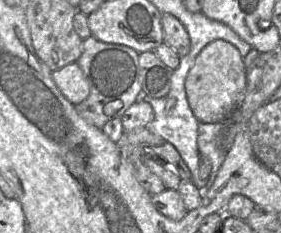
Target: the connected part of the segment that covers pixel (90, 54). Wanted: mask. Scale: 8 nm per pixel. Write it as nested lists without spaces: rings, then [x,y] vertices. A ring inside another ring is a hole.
[[[94,36],[83,40],[81,55],[76,63],[89,83],[89,96],[74,106],[82,118],[99,130],[102,130],[112,118],[120,118],[132,104],[141,98],[142,86],[138,56],[137,51],[125,45],[104,43]],[[115,100],[122,101],[123,106],[114,115],[107,116],[104,113],[104,107]]]

